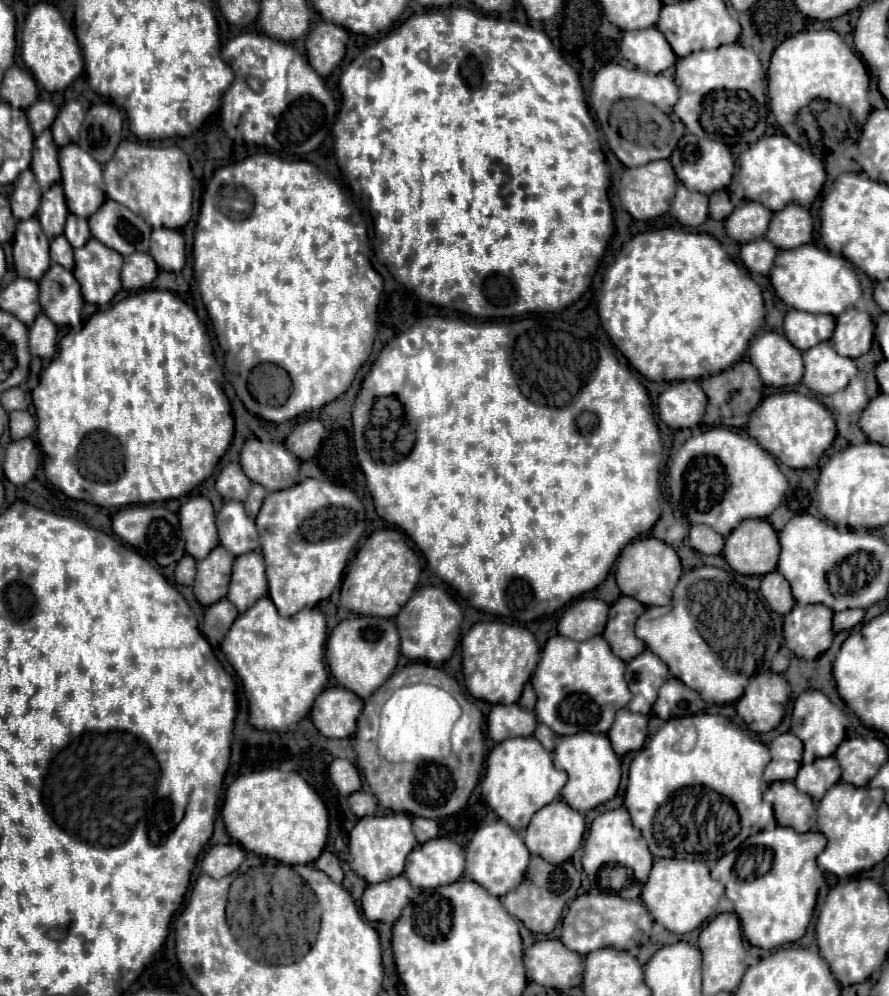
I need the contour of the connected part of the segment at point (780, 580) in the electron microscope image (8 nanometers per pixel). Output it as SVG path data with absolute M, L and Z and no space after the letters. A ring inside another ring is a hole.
M769 572L763 576L761 594L771 606L771 610L777 614L787 614L795 606L789 582L779 572Z

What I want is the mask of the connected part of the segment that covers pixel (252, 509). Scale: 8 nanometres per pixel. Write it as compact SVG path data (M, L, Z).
M253 484L251 486L251 492L249 492L249 498L243 502L245 504L245 510L251 518L257 516L257 512L261 510L263 506L263 500L265 500L265 488L259 486L259 484Z

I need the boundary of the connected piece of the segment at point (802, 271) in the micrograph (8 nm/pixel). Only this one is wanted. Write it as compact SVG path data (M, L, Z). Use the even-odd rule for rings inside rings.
M805 244L793 250L779 250L777 262L769 274L775 294L791 308L805 310L811 314L839 316L851 308L859 296L859 278L851 268L851 262L843 256L835 256L827 250L819 250L815 244Z

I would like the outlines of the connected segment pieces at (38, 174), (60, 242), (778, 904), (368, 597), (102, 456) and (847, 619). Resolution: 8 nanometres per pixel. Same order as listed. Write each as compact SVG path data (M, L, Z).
M45 130L45 134L39 134L35 138L31 170L43 192L49 190L49 186L53 186L53 182L61 180L59 164L57 164L57 146L51 138L51 130Z
M65 236L51 240L51 262L65 266L65 270L73 270L73 248Z
M777 826L769 832L763 830L763 854L759 854L761 844L749 840L747 860L739 850L733 850L711 868L711 876L723 882L725 896L733 902L743 932L753 946L769 950L795 942L805 934L821 882L817 856L823 852L825 844L821 832L799 834L793 828Z
M395 528L375 530L351 560L341 588L341 606L363 616L393 618L411 598L421 567L415 552L407 546L403 534Z
M143 290L139 294L123 298L121 302L113 304L107 310L95 312L87 320L83 330L69 333L61 340L57 358L41 372L39 386L32 391L37 414L37 440L43 450L47 480L75 500L93 502L105 508L117 508L127 504L162 503L186 496L205 478L209 478L217 465L222 465L222 460L233 440L235 422L229 400L221 388L221 379L221 368L213 356L207 332L199 316L195 314L194 308L181 300L177 294L169 290Z
M843 610L837 612L833 616L833 630L841 632L841 630L851 630L853 626L857 626L865 616L865 610Z

